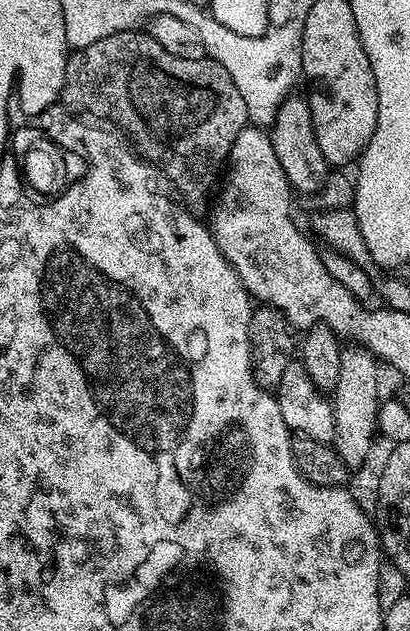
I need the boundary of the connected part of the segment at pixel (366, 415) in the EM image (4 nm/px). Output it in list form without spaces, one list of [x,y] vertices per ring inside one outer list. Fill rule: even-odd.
[[[349,344],[342,349],[339,380],[331,391],[333,415],[335,416],[335,432],[332,445],[342,462],[349,468],[363,464],[367,448],[370,447],[374,435],[377,434],[377,366],[378,359],[364,346]]]

